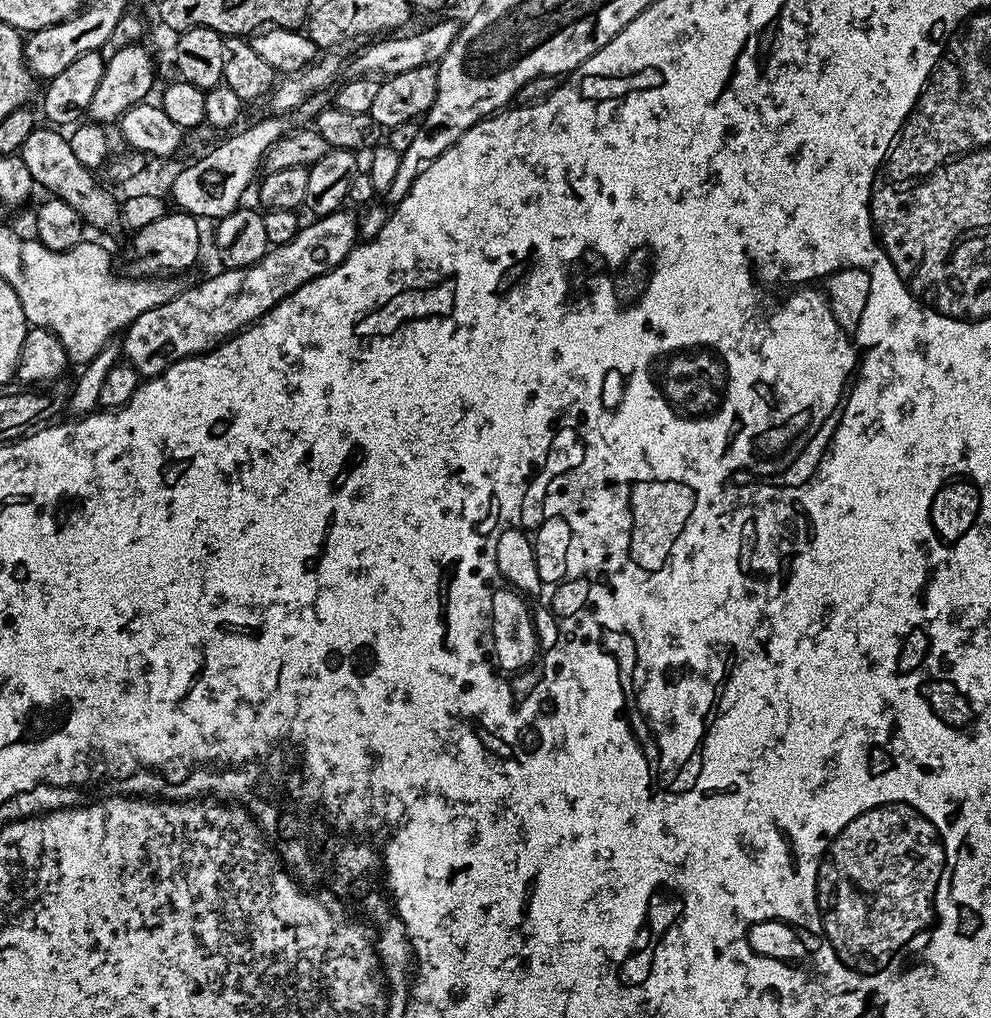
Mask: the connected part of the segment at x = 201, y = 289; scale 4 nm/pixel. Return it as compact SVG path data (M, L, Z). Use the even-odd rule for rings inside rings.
M348 210L322 216L308 223L312 224L306 225L305 228L303 225L294 234L294 238L290 238L290 242L269 247L267 254L257 264L245 268L225 268L224 272L217 276L209 275L204 278L208 280L194 285L193 288L185 287L174 298L170 298L170 302L154 306L154 310L146 310L146 314L138 314L138 318L134 318L134 322L129 324L123 333L123 359L131 364L133 370L139 372L141 377L151 378L165 372L174 362L211 352L217 344L230 336L235 336L258 318L262 318L270 309L278 306L278 302L294 294L294 290L306 286L306 282L335 270L356 249L356 220Z

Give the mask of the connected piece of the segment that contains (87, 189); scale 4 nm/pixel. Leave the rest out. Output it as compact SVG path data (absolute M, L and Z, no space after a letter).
M37 126L30 138L26 138L18 154L22 162L26 162L26 170L30 170L33 185L40 187L41 184L48 191L45 193L62 202L70 202L70 206L74 206L74 210L78 210L78 214L84 219L85 225L92 227L93 224L96 228L117 227L121 219L121 205L102 185L96 184L95 178L92 177L95 176L93 169L78 162L63 131L52 126Z

